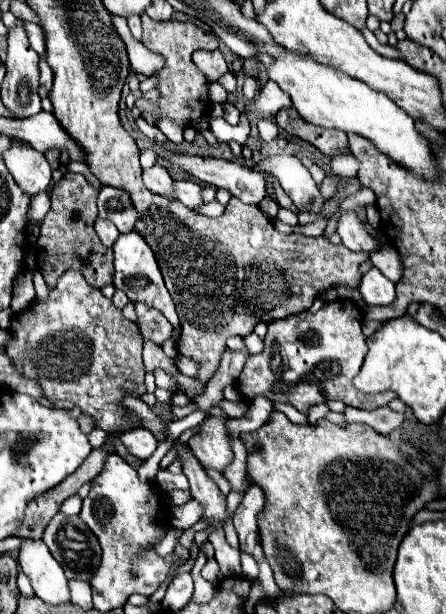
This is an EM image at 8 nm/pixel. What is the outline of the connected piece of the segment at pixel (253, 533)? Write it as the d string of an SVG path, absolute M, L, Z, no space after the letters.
M251 486L245 492L239 508L233 514L233 526L239 534L239 550L253 556L257 562L261 562L265 558L263 550L261 550L259 526L257 526L263 506L265 506L263 492L257 486Z

